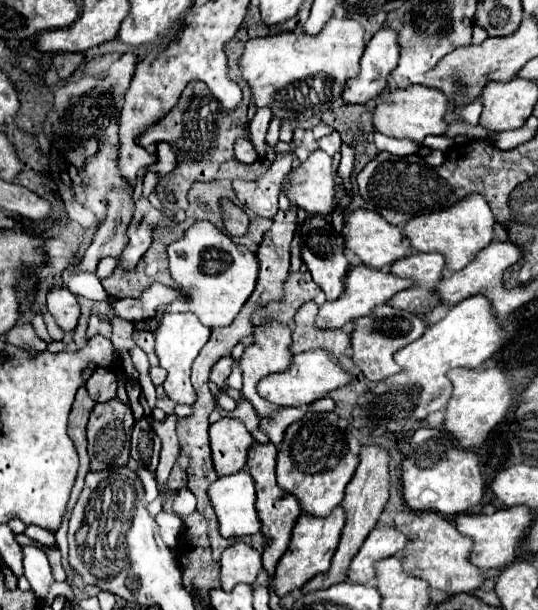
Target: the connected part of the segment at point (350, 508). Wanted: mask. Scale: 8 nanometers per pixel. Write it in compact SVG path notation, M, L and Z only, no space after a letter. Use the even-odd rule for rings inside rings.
M364 446L360 450L360 462L358 462L358 468L356 468L356 474L352 476L352 480L348 482L346 486L346 496L344 500L340 502L344 512L346 512L346 524L342 528L342 538L340 538L340 544L336 548L336 554L332 558L332 566L328 572L324 574L318 574L316 578L312 578L306 586L304 586L304 592L310 592L310 590L324 590L324 588L330 588L332 584L338 584L338 582L344 582L344 576L346 576L346 570L348 570L348 564L352 562L352 558L356 556L356 552L360 550L362 542L366 540L368 532L376 526L376 520L390 496L388 492L388 486L390 486L390 474L388 474L388 462L390 462L390 456L386 450L382 450L380 446Z

